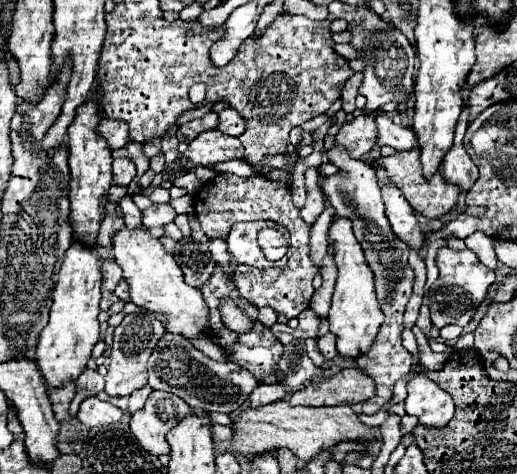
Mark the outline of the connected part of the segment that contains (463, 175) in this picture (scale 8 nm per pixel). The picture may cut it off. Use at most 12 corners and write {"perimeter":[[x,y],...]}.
{"perimeter":[[464,107],[454,147],[446,153],[442,175],[468,193],[478,179],[478,167],[468,157],[462,137],[468,127]]}

